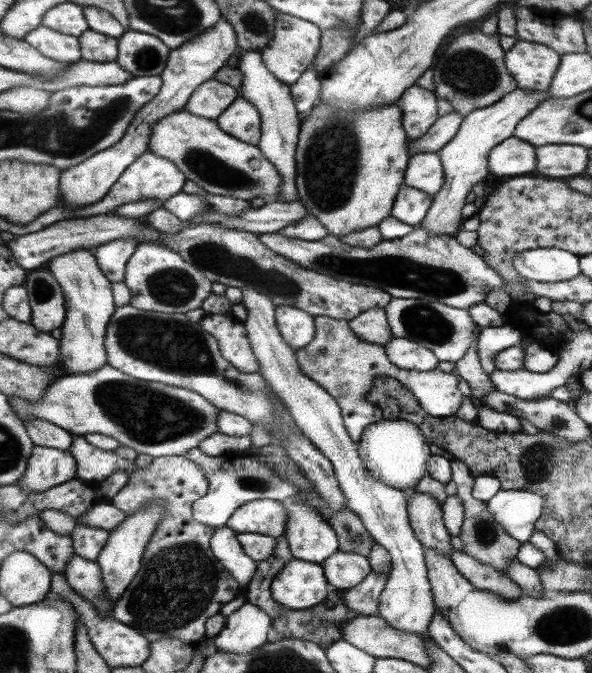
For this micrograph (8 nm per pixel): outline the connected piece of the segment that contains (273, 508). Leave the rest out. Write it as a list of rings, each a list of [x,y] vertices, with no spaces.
[[[252,500],[230,516],[227,526],[237,534],[256,533],[277,539],[285,535],[287,511],[276,500]]]

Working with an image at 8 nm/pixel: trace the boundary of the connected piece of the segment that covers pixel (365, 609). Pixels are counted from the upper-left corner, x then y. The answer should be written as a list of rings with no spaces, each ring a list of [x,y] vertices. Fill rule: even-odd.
[[[372,572],[362,580],[358,586],[348,588],[342,591],[344,603],[352,609],[358,611],[362,615],[376,615],[378,613],[378,603],[380,603],[380,595],[386,587],[386,581],[389,576],[380,572]]]

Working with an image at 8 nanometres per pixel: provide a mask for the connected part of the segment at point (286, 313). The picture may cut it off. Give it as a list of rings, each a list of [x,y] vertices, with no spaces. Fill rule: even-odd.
[[[294,306],[275,307],[275,321],[283,339],[293,348],[304,348],[316,332],[316,318]]]

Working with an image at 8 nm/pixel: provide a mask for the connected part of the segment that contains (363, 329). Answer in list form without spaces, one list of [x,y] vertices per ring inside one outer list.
[[[380,307],[369,308],[349,320],[350,329],[364,341],[370,344],[378,344],[383,347],[392,339],[386,311]]]

